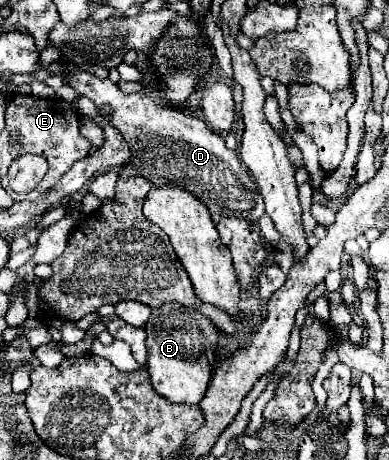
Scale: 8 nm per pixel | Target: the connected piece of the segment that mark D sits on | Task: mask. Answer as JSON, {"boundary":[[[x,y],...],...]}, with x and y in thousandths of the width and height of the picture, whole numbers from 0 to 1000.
{"boundary":[[[195,154],[180,185],[201,207],[237,215],[247,233],[267,224],[288,233],[288,272],[334,315],[339,341],[329,359],[344,363],[355,380],[386,389],[396,402],[463,402],[524,437],[545,463],[617,472],[658,493],[679,467],[679,437],[663,424],[663,402],[643,367],[617,350],[602,324],[581,320],[571,293],[540,285],[514,254],[416,233],[380,207],[319,207],[283,172],[247,172],[221,154]]]}

